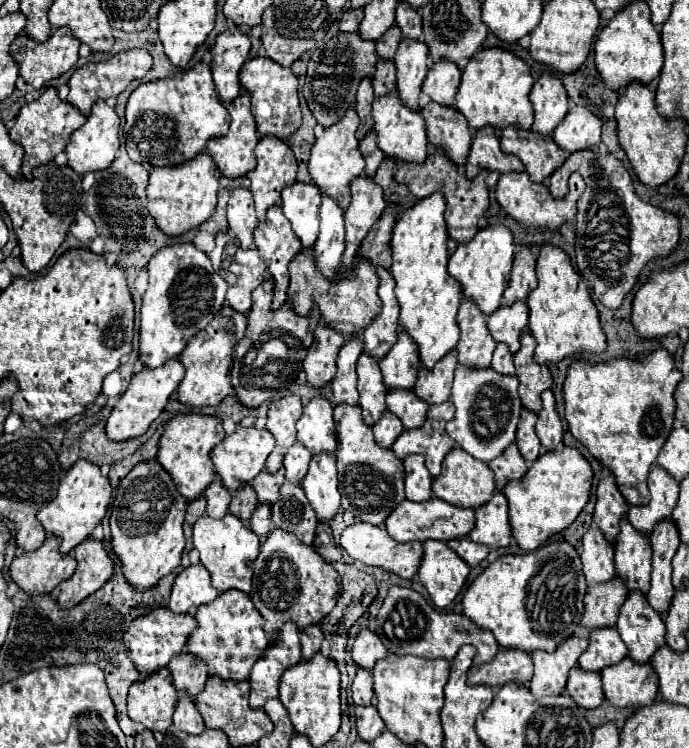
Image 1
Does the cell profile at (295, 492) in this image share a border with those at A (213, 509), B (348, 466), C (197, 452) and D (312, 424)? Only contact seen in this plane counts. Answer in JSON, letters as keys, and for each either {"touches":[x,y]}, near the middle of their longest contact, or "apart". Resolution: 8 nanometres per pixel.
{"A":"apart","B":"apart","C":"apart","D":"apart"}

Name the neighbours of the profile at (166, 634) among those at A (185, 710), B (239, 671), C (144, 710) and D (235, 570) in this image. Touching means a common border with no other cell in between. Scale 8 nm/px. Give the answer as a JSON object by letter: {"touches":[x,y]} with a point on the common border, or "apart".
{"A":"apart","B":{"touches":[193,631]},"C":{"touches":[154,671]},"D":"apart"}

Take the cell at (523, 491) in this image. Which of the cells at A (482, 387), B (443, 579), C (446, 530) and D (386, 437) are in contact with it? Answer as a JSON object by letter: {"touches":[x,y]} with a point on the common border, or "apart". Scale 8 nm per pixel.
{"A":"apart","B":"apart","C":"apart","D":"apart"}

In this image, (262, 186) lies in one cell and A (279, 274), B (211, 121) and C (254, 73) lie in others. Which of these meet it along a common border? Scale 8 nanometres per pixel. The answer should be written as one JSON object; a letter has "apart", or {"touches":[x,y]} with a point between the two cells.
{"A":{"touches":[267,210]},"B":"apart","C":{"touches":[274,136]}}

